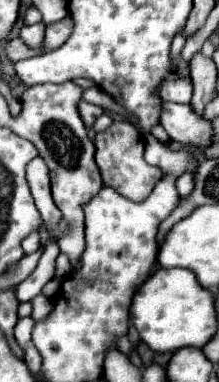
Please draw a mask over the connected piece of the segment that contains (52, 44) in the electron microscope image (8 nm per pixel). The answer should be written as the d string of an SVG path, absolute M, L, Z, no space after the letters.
M64 17L62 21L48 25L46 27L46 47L42 53L58 49L64 43L64 39L70 37L70 33L72 33L72 19L70 17Z

